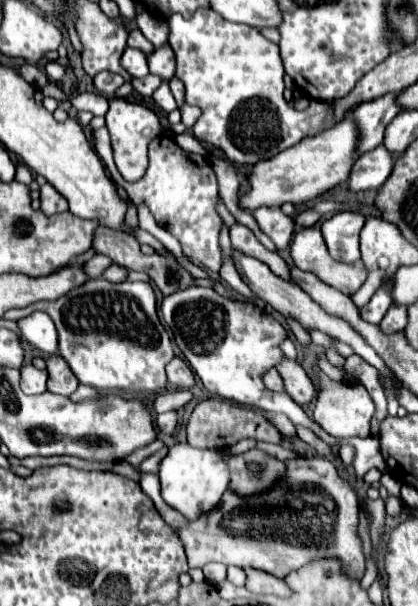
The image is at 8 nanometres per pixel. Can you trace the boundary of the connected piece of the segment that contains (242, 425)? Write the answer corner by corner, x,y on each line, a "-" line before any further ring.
226,399
198,401
198,405
194,407
194,411
190,415
186,433
188,433
188,443
192,447
204,447
204,449
216,449
216,447
224,449
224,447
238,443
240,439
246,439
246,437
252,437
258,441
268,441
268,443
282,443
280,431
276,431
274,425
268,423
258,409
240,407

